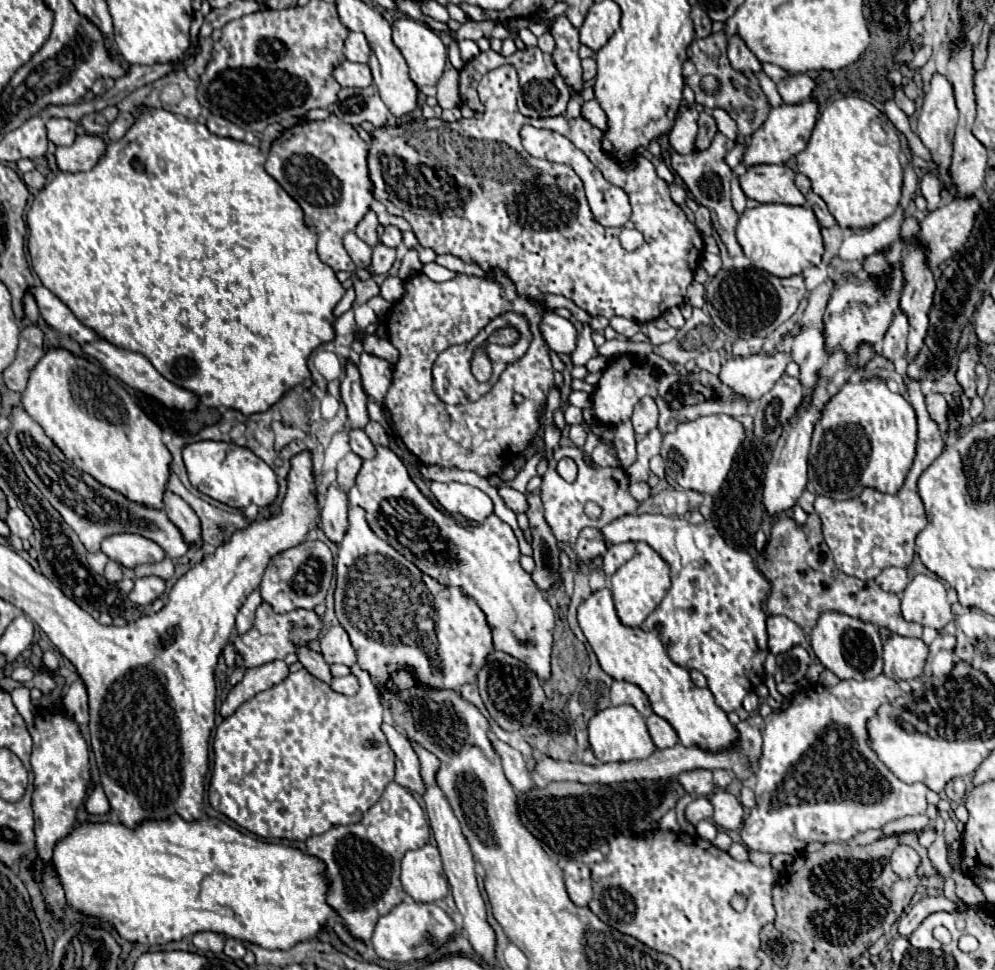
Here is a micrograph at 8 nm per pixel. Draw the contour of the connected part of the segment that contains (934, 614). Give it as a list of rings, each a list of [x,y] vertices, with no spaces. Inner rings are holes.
[[[917,574],[907,584],[901,598],[901,610],[905,620],[937,630],[951,620],[951,606],[943,584],[925,574]]]

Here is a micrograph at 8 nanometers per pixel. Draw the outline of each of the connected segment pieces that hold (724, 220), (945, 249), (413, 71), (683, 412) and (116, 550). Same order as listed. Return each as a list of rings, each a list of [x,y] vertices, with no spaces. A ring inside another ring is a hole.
[[[717,132],[713,144],[705,150],[705,152],[695,152],[695,154],[687,154],[681,156],[677,152],[671,154],[671,166],[677,172],[677,176],[685,182],[687,190],[693,194],[693,198],[707,206],[711,212],[711,220],[713,220],[713,228],[719,232],[723,244],[727,246],[727,252],[731,258],[735,256],[743,256],[743,250],[735,238],[735,224],[739,220],[739,214],[733,210],[731,206],[731,168],[723,162],[723,156],[735,146],[735,142],[731,142],[729,138],[725,138],[721,132]]]
[[[949,198],[945,204],[941,204],[937,210],[929,212],[927,218],[921,222],[919,232],[915,234],[915,242],[923,246],[925,258],[931,270],[935,270],[941,262],[945,262],[949,256],[953,256],[961,244],[965,244],[971,228],[973,228],[973,216],[979,208],[979,202],[975,198]]]
[[[399,18],[393,24],[393,42],[407,60],[409,76],[417,86],[435,86],[439,82],[447,62],[447,48],[427,24]]]
[[[697,370],[697,374],[691,378],[691,384],[695,384],[695,388],[691,390],[683,390],[679,394],[685,394],[685,396],[675,396],[675,398],[681,398],[681,402],[671,402],[671,390],[661,390],[661,382],[659,382],[659,396],[657,396],[657,406],[659,406],[659,430],[661,434],[669,434],[669,432],[675,432],[679,424],[683,422],[691,422],[691,420],[697,420],[701,416],[709,416],[709,414],[729,414],[729,416],[743,416],[747,414],[747,406],[749,406],[749,400],[741,400],[739,396],[733,396],[733,392],[729,392],[729,388],[721,386],[719,378],[711,372],[705,372],[705,370]]]
[[[113,534],[101,542],[101,550],[115,562],[125,568],[133,568],[145,562],[159,562],[165,558],[165,552],[159,544],[139,534]]]

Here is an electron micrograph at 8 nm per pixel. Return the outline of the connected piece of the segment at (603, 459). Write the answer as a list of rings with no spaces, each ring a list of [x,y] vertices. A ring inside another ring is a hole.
[[[599,444],[599,446],[593,450],[591,460],[593,460],[597,466],[601,466],[601,468],[607,468],[607,466],[619,468],[619,466],[621,466],[615,448],[611,448],[611,446],[607,446],[607,444]]]

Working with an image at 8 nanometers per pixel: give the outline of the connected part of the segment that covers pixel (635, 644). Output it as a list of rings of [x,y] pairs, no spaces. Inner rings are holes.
[[[601,590],[591,594],[577,612],[579,626],[591,644],[599,666],[605,674],[615,680],[625,680],[639,686],[657,716],[665,718],[677,732],[679,742],[687,748],[697,746],[707,752],[729,750],[733,742],[739,740],[737,728],[729,722],[727,714],[713,702],[713,694],[709,688],[699,688],[691,682],[689,672],[677,666],[665,652],[661,640],[655,632],[643,632],[641,628],[623,626],[617,620],[613,598],[609,590]]]

